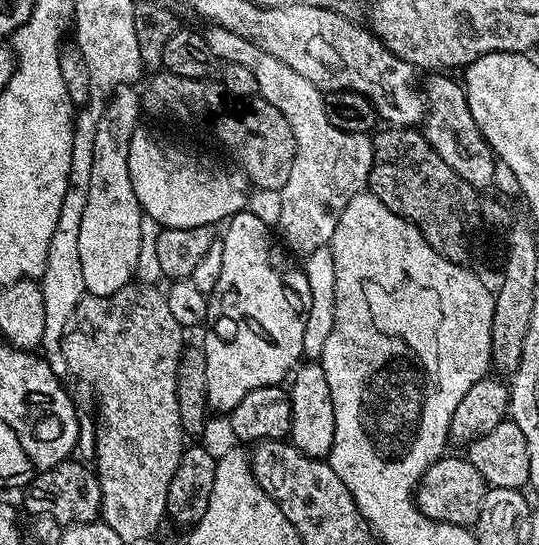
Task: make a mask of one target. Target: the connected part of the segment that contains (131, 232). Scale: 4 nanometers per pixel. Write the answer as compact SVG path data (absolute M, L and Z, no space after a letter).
M130 84L115 87L106 101L103 115L100 116L100 124L96 124L92 180L88 184L88 204L84 204L84 220L80 220L80 264L84 267L86 294L96 296L112 296L112 292L120 292L120 288L130 285L135 277L134 265L142 254L144 215L136 200L136 192L132 192L132 180L128 172L128 152L134 131L140 126L138 117L143 117L144 111L139 91L137 89L134 91L132 87L134 86Z

